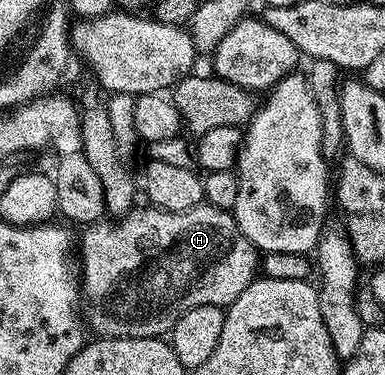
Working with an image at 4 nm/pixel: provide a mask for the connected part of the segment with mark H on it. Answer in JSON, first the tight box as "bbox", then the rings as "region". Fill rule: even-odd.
{"bbox":[79,204,259,338],"region":[[[204,204],[191,208],[187,212],[167,212],[156,208],[144,209],[134,208],[124,217],[118,217],[116,220],[102,220],[90,225],[86,229],[89,231],[82,238],[80,235],[79,258],[83,263],[83,314],[91,327],[92,333],[94,330],[94,335],[103,338],[160,338],[168,335],[179,320],[179,316],[191,312],[191,308],[196,306],[227,308],[231,303],[237,301],[239,292],[243,292],[243,288],[250,286],[255,277],[255,271],[259,266],[258,251],[239,232],[237,222],[233,219],[230,211],[220,210],[214,206],[206,206]]]}

